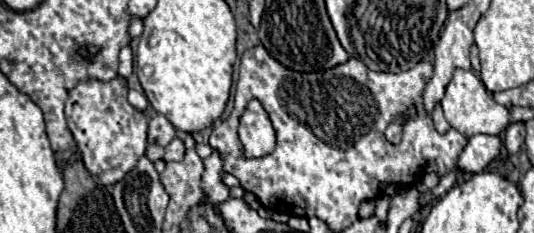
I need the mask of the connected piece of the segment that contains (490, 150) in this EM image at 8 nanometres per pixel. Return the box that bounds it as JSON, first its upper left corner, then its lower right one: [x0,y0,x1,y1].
[456,135,500,173]

